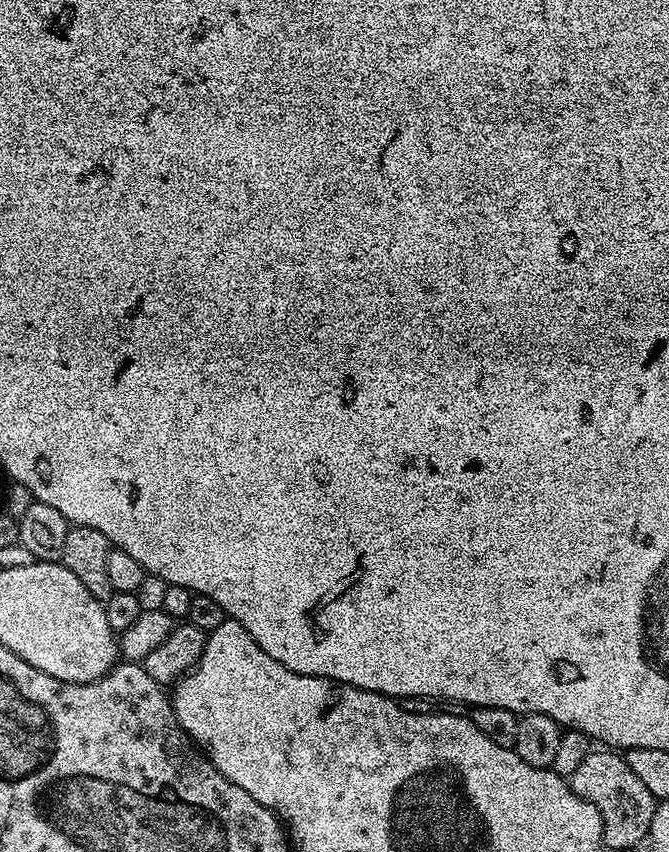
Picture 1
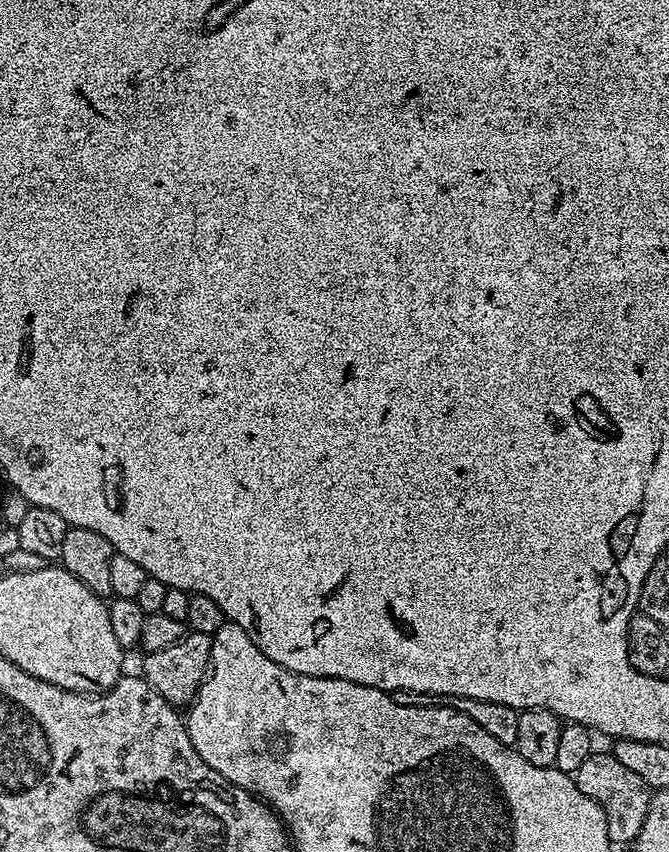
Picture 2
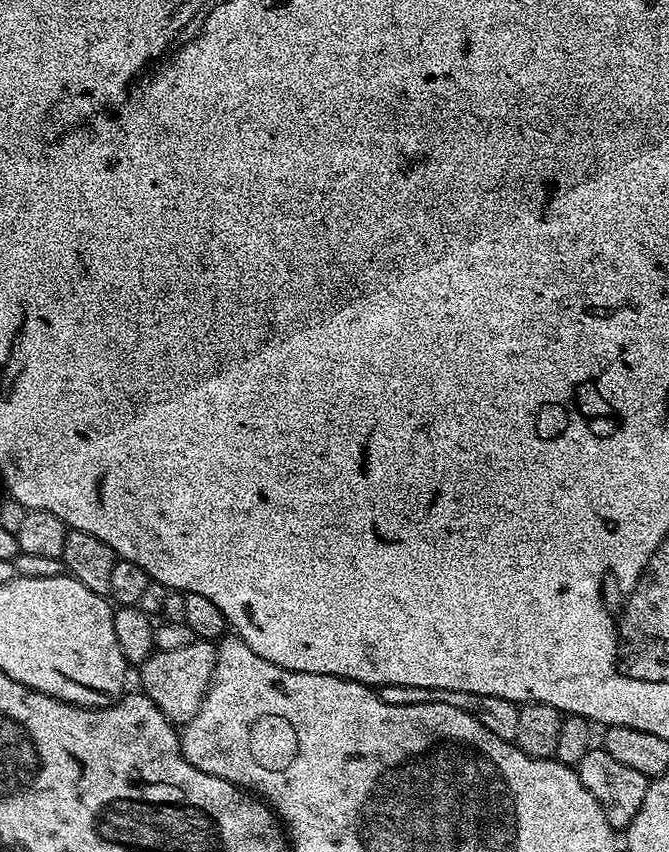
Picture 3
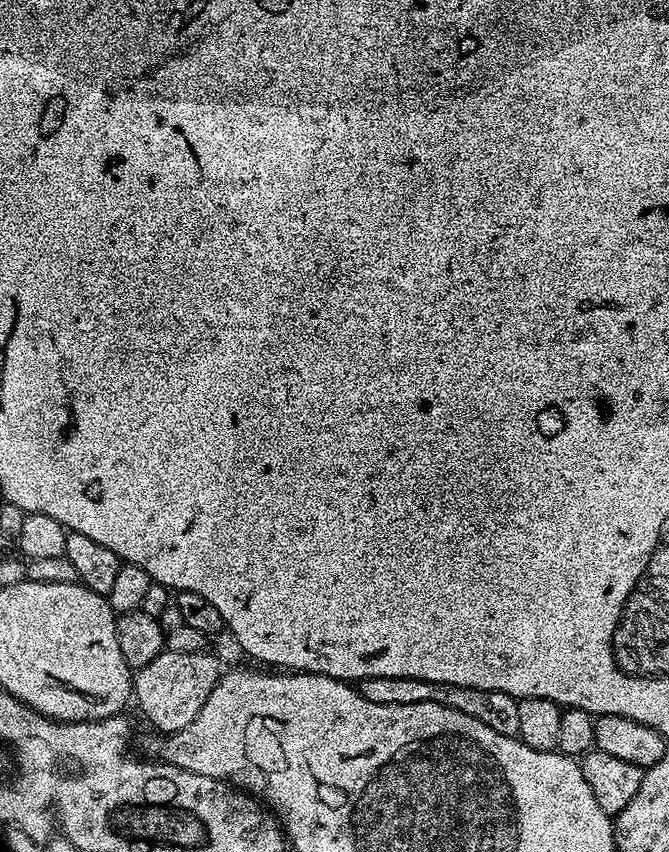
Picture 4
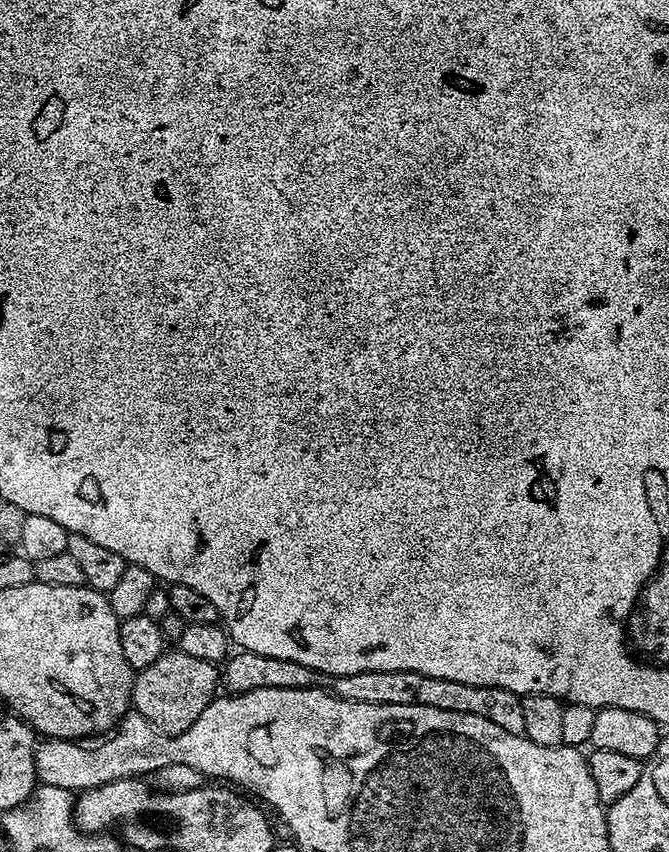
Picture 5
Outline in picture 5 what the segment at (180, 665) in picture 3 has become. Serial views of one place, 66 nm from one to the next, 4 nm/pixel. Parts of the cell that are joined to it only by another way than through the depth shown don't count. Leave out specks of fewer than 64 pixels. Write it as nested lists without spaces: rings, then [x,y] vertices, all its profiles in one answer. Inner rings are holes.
[[[168,650],[154,666],[146,666],[135,673],[132,681],[131,707],[146,722],[155,726],[158,732],[167,736],[182,734],[182,730],[190,730],[198,719],[198,714],[210,706],[210,702],[218,695],[218,685],[222,676],[217,665],[206,662],[202,658],[190,658],[190,654],[179,650]]]

